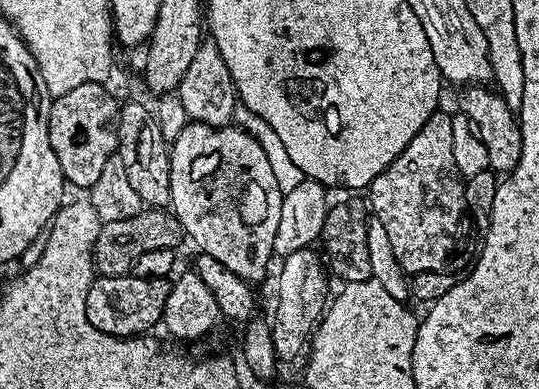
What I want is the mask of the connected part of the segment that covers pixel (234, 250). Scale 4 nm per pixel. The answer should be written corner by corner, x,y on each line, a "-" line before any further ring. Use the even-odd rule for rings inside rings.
190,121
171,143
169,159
171,211
189,233
190,240
198,246
196,249
207,256
215,256
219,264
231,268
231,272
245,282
256,284
263,281
269,270
269,261
275,258
275,232
279,232
283,197
279,184
275,184
275,172
271,172
271,164
267,164
263,148
259,148
256,140
236,125
208,126

